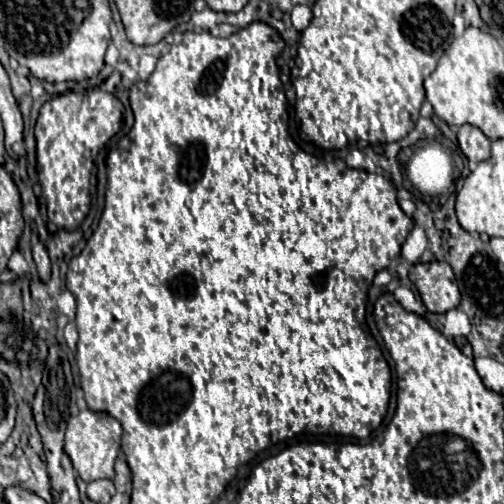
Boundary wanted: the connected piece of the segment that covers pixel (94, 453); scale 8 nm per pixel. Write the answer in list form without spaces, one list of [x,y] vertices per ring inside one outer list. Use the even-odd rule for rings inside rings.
[[[84,409],[78,415],[70,417],[64,451],[72,459],[72,465],[78,471],[80,479],[84,479],[86,483],[92,483],[98,479],[114,479],[114,461],[120,451],[120,437],[122,437],[120,423],[106,411]]]

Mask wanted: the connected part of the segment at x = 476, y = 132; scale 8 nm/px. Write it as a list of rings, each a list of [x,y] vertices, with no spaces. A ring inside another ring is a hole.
[[[462,125],[458,131],[458,145],[472,163],[486,161],[490,157],[490,139],[478,127]]]

